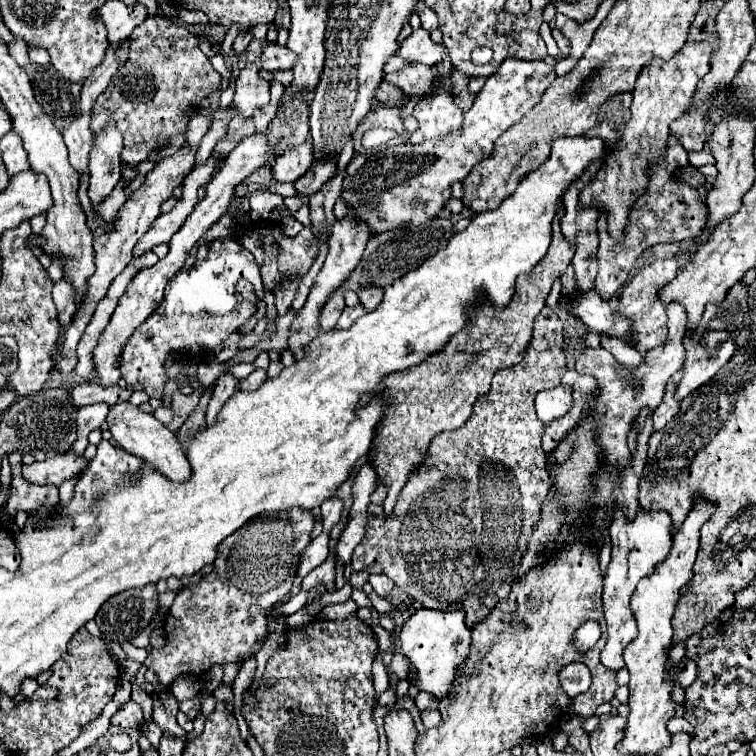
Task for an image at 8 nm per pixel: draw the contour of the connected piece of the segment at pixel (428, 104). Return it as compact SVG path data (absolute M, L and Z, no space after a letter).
M446 92L422 100L414 108L414 118L420 122L418 132L412 136L414 144L428 138L444 136L446 132L456 130L462 124L462 112L456 108L454 98Z

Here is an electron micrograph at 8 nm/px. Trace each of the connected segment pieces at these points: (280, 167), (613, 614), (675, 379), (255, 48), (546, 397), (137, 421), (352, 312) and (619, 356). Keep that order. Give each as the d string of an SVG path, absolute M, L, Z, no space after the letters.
M306 140L302 146L286 150L282 156L274 158L274 164L270 166L270 176L278 184L296 182L300 176L306 174L306 170L312 166L312 144Z
M638 508L636 518L626 518L624 510L614 512L614 522L610 526L612 538L612 560L606 568L604 576L604 616L608 624L608 642L600 654L600 662L610 670L624 668L622 652L626 644L634 640L638 634L638 626L634 620L634 612L630 612L630 596L634 594L636 584L654 570L658 560L664 560L672 548L672 520L668 512L662 510L646 510Z
M676 372L670 380L668 380L668 384L666 384L666 396L664 396L664 400L662 400L662 404L654 410L654 430L662 430L664 426L666 426L666 422L668 420L672 420L676 414L678 414L678 410L680 410L680 402L676 400L676 386L678 386L678 382L682 380L680 378L682 374L680 372Z
M252 40L250 46L244 50L244 56L246 56L246 62L252 62L252 64L258 64L258 58L260 58L260 46L264 44L264 40Z
M556 386L538 392L536 396L536 414L538 418L548 424L560 416L564 416L572 406L572 388Z
M118 402L110 408L106 422L108 422L108 428L110 428L114 440L118 442L118 446L122 446L126 452L154 464L154 468L158 468L158 472L162 472L162 476L166 476L172 482L184 484L186 480L190 480L192 468L186 462L186 454L184 454L180 442L176 440L176 434L170 432L152 414L142 412L138 406L132 406L130 402Z
M356 306L356 308L346 308L338 320L338 328L350 328L354 324L356 318L360 318L364 314L364 308L362 306Z
M602 336L602 338L600 338L600 346L602 346L604 350L608 350L608 352L616 358L616 362L618 362L620 366L624 366L628 372L634 372L634 370L640 368L642 362L644 362L642 354L640 354L638 350L634 350L632 346L628 346L628 344L626 344L624 340L620 340L620 338Z

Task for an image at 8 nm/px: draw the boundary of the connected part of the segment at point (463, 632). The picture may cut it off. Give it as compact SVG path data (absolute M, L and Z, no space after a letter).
M420 608L416 610L400 630L400 652L410 658L412 666L418 670L416 678L408 678L420 690L434 694L438 700L452 692L454 670L468 656L470 646L470 628L464 620L464 612L444 612Z

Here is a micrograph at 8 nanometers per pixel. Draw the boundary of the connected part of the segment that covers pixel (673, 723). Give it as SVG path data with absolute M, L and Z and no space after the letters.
M674 717L668 721L668 731L673 735L678 732L688 732L690 735L694 734L694 729L691 724L683 717Z

